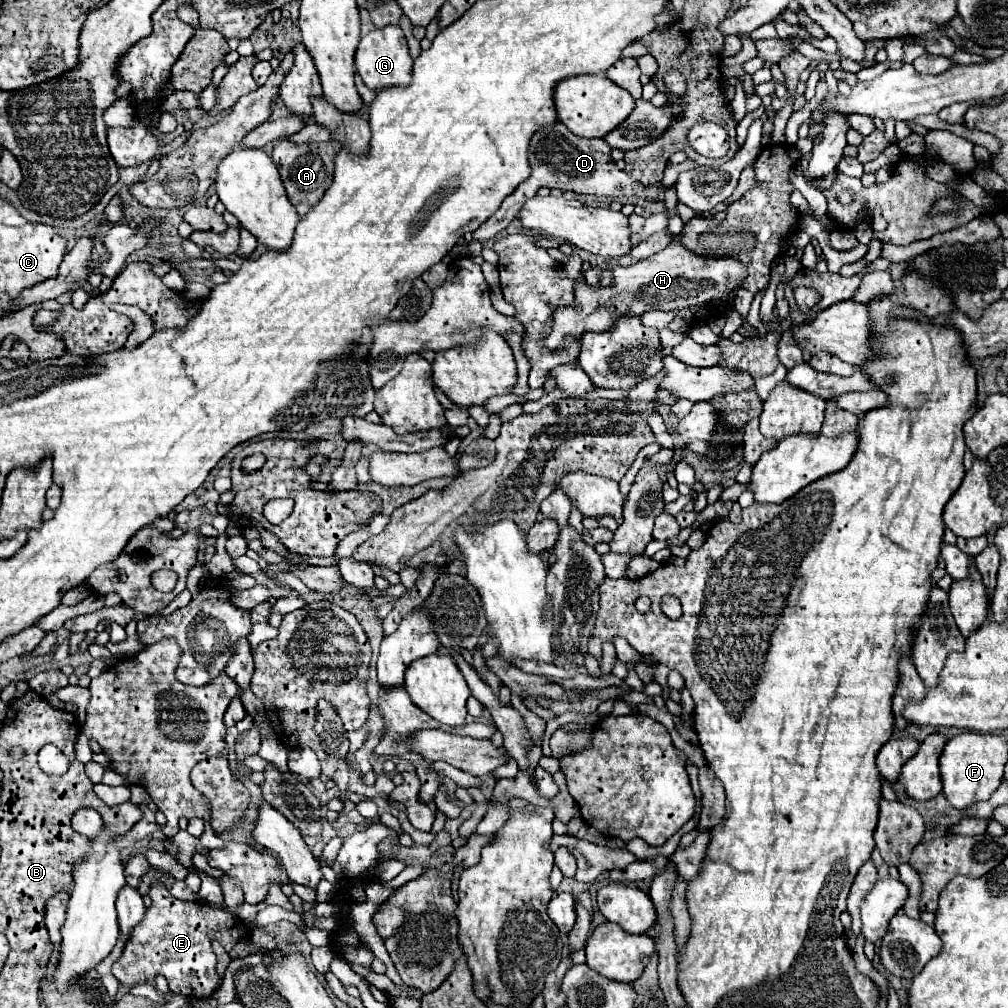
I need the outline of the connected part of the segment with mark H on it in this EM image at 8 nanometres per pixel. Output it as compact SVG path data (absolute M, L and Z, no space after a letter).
M678 237L664 251L648 257L646 261L640 261L640 263L636 263L632 267L616 267L612 271L616 285L612 285L612 287L592 287L592 285L588 285L582 271L583 261L576 253L572 254L567 256L568 261L563 267L569 278L580 279L580 281L576 283L574 288L574 307L560 307L554 313L552 333L544 339L544 345L550 351L562 347L566 335L574 335L576 339L580 339L586 331L596 331L596 333L608 331L616 323L618 315L642 315L646 311L658 311L658 309L660 311L686 309L686 307L700 305L700 303L716 303L716 305L720 305L720 303L724 303L728 299L728 295L730 295L732 289L736 289L736 287L740 287L744 283L744 277L746 277L746 267L742 267L742 263L738 263L738 259L694 255L692 251L686 251L686 247L680 245L680 239Z

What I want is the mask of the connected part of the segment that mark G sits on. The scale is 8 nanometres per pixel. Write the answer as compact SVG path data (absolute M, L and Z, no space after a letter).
M388 25L384 29L376 29L360 39L356 51L356 71L362 77L364 85L372 91L382 91L386 87L404 87L410 85L412 79L412 57L408 53L408 43L398 25Z

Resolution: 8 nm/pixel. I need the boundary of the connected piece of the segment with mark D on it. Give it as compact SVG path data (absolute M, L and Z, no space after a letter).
M554 123L550 127L540 129L530 143L530 165L532 165L532 175L526 179L508 199L500 205L500 209L494 213L492 219L482 223L472 237L476 241L490 241L494 239L502 229L510 225L510 221L518 215L522 209L522 203L526 199L534 197L534 193L540 187L556 187L562 191L574 191L574 193L588 193L588 195L598 195L598 197L640 197L646 201L658 201L658 191L664 183L658 185L642 185L636 179L632 179L626 171L618 169L612 155L610 155L610 145L604 139L584 139L568 131L564 123Z

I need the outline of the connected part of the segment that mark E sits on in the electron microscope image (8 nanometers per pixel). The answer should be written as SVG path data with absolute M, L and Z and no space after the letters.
M154 885L150 889L150 899L152 907L146 911L142 923L138 923L134 929L134 935L130 935L122 957L112 967L112 973L120 983L138 985L152 981L156 975L164 975L172 993L194 999L210 999L222 983L216 971L216 955L210 949L214 939L220 939L226 931L228 937L232 933L232 959L244 959L252 953L268 953L268 949L254 947L250 941L248 925L224 909L210 907L204 901L178 901L166 891L164 885Z

